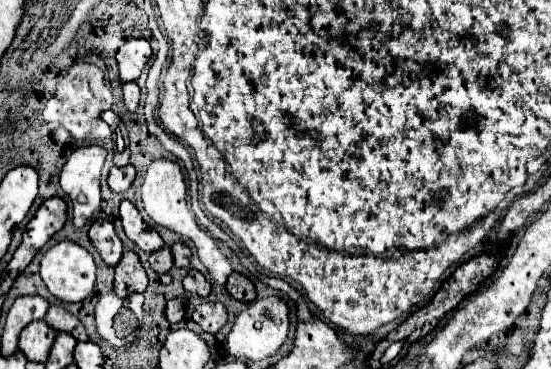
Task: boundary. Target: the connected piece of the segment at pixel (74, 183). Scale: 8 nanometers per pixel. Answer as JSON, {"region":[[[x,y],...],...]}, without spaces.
{"region":[[[102,146],[76,148],[60,174],[60,186],[74,206],[74,224],[82,228],[100,210],[100,172],[106,150]]]}

